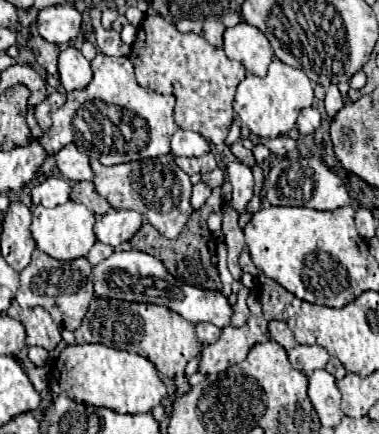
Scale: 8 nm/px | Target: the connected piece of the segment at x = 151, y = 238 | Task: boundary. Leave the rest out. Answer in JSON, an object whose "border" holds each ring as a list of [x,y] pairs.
{"border":[[[215,188],[213,194],[211,194],[211,198],[209,198],[199,210],[195,210],[195,212],[189,216],[189,220],[187,220],[183,232],[181,232],[175,240],[167,240],[167,238],[161,236],[151,224],[143,224],[143,226],[139,228],[139,232],[129,240],[129,244],[131,244],[131,248],[135,248],[135,250],[139,250],[139,252],[157,256],[157,258],[165,264],[167,272],[169,272],[171,276],[183,280],[185,284],[199,286],[199,288],[209,288],[209,290],[221,290],[219,272],[217,272],[217,268],[211,264],[211,254],[209,254],[209,246],[207,246],[207,242],[209,242],[209,240],[207,240],[207,234],[209,234],[209,232],[207,232],[207,218],[209,218],[211,212],[219,212],[219,210],[221,210],[221,204],[223,204],[223,200],[221,200],[221,188]]]}

